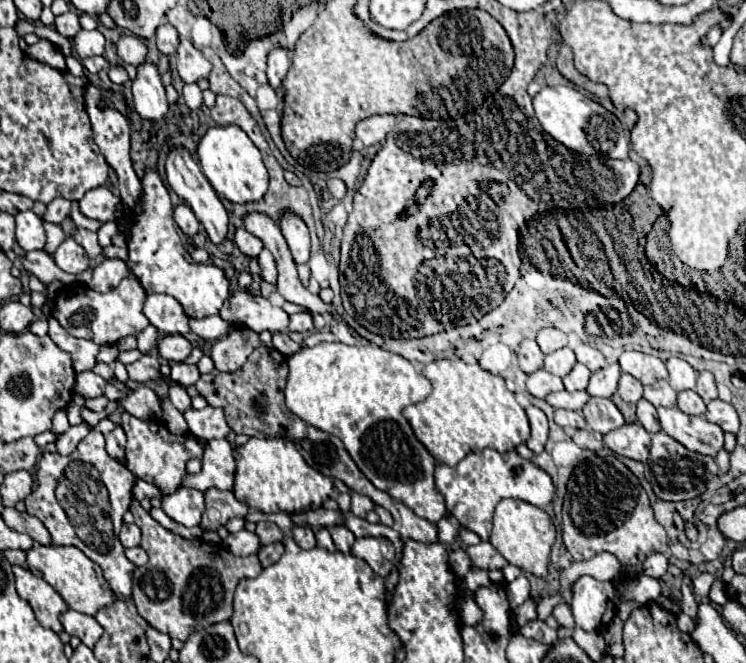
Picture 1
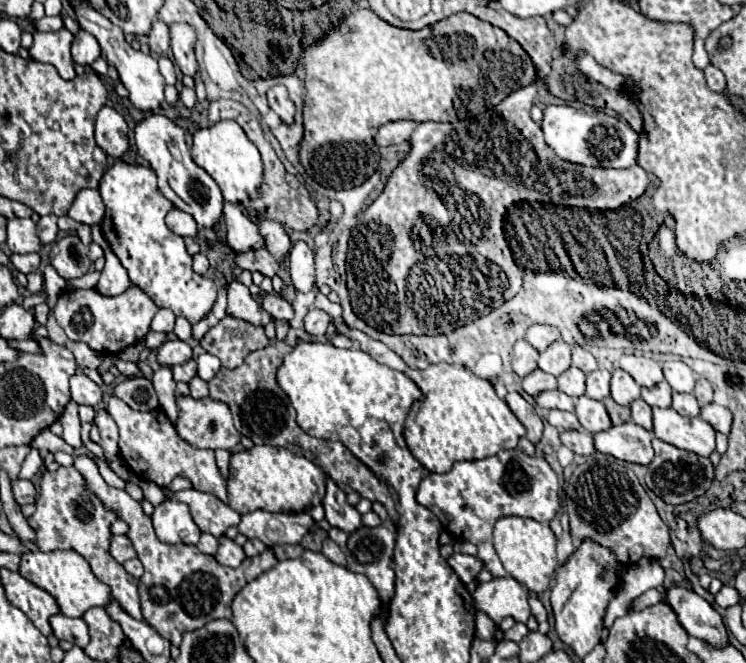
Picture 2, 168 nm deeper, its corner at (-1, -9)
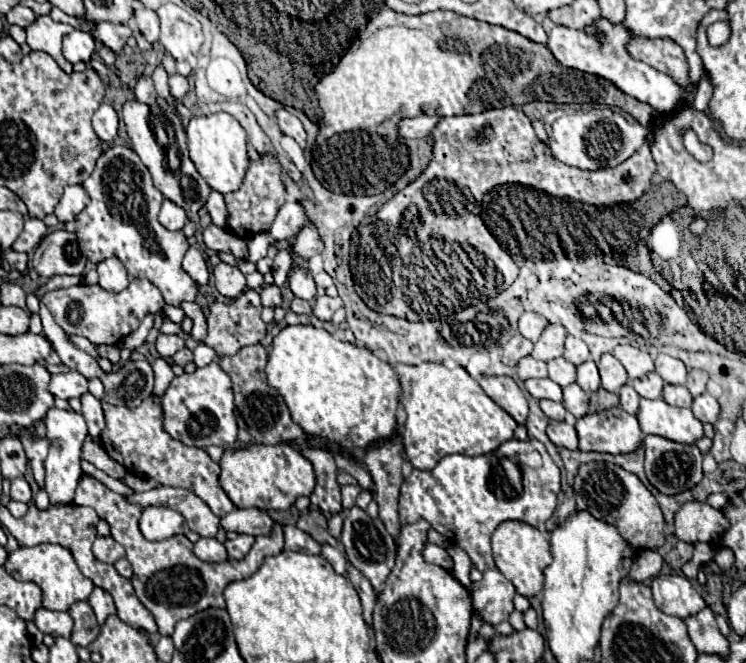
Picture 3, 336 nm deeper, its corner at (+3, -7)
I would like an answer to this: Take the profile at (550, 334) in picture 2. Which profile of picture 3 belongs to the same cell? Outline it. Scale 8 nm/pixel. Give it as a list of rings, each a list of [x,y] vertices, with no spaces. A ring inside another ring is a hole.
[[[524,313],[518,321],[518,331],[522,337],[530,339],[532,343],[536,343],[536,339],[540,339],[544,327],[548,327],[548,321],[538,315],[538,313]]]

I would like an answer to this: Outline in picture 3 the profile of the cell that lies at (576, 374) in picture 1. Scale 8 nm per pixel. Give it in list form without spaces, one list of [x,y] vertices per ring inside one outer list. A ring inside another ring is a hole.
[[[558,357],[548,363],[548,375],[560,387],[568,387],[576,381],[576,367],[570,361],[566,361],[564,357]]]

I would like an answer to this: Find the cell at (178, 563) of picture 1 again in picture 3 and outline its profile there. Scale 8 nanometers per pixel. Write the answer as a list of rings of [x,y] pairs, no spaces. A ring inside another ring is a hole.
[[[86,473],[80,477],[74,503],[92,507],[100,515],[100,519],[108,521],[112,537],[126,549],[126,559],[132,563],[132,569],[134,569],[132,585],[136,589],[136,595],[140,599],[140,603],[154,615],[158,633],[166,635],[166,637],[172,635],[174,625],[180,619],[188,619],[208,607],[224,609],[226,607],[224,595],[222,595],[224,589],[232,581],[248,579],[250,575],[254,575],[268,555],[278,555],[282,551],[282,543],[284,543],[282,525],[276,523],[272,537],[258,537],[258,541],[254,543],[254,547],[250,549],[250,553],[244,559],[206,563],[194,555],[194,545],[184,535],[176,535],[176,537],[156,541],[156,543],[144,539],[144,535],[140,533],[140,527],[138,527],[142,507],[136,507],[136,503],[128,503],[128,499],[124,499],[124,495],[110,491],[108,487],[104,487],[100,481],[96,481],[94,477],[90,477]]]

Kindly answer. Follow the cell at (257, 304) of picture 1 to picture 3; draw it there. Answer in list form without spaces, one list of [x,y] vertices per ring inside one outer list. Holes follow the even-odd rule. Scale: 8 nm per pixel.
[[[220,263],[214,267],[214,277],[216,277],[216,289],[230,299],[236,299],[236,295],[242,293],[242,287],[246,287],[244,275],[226,263]]]

